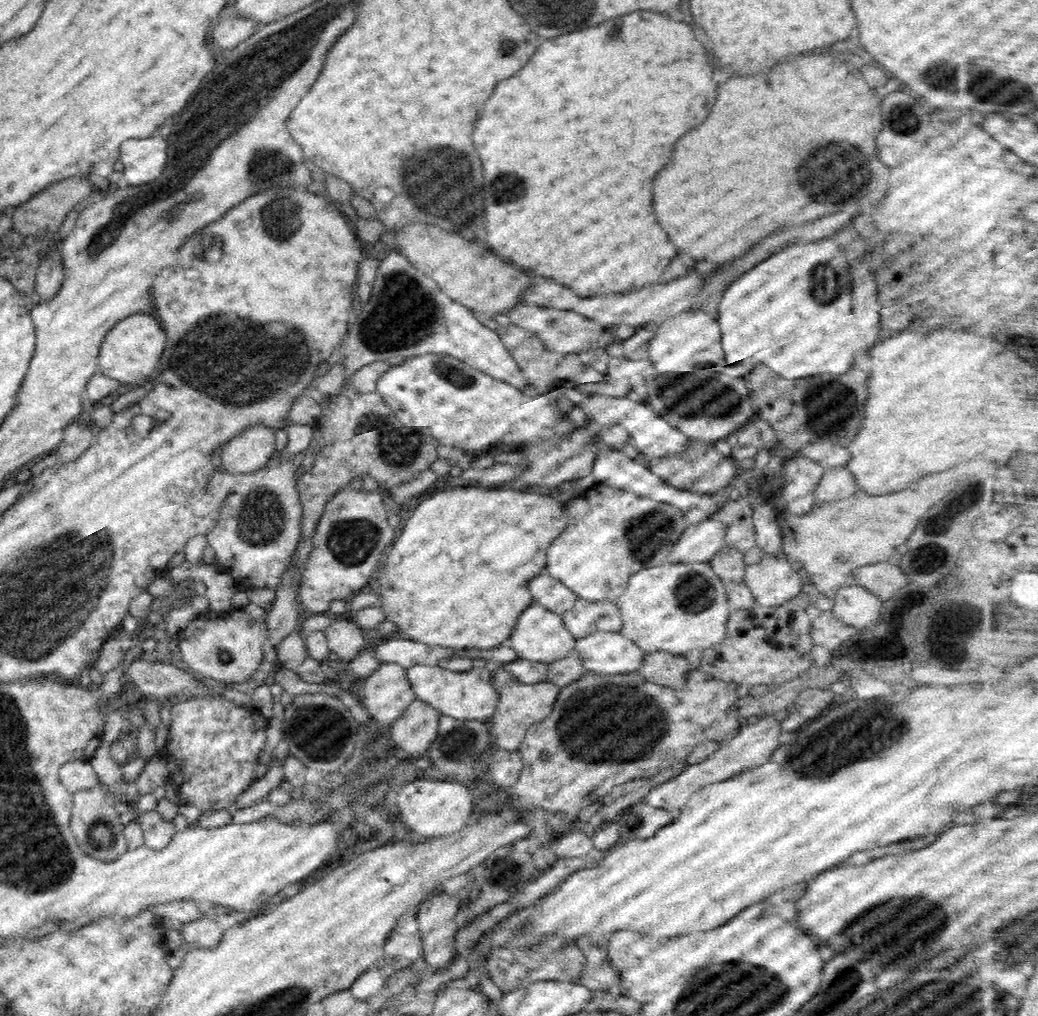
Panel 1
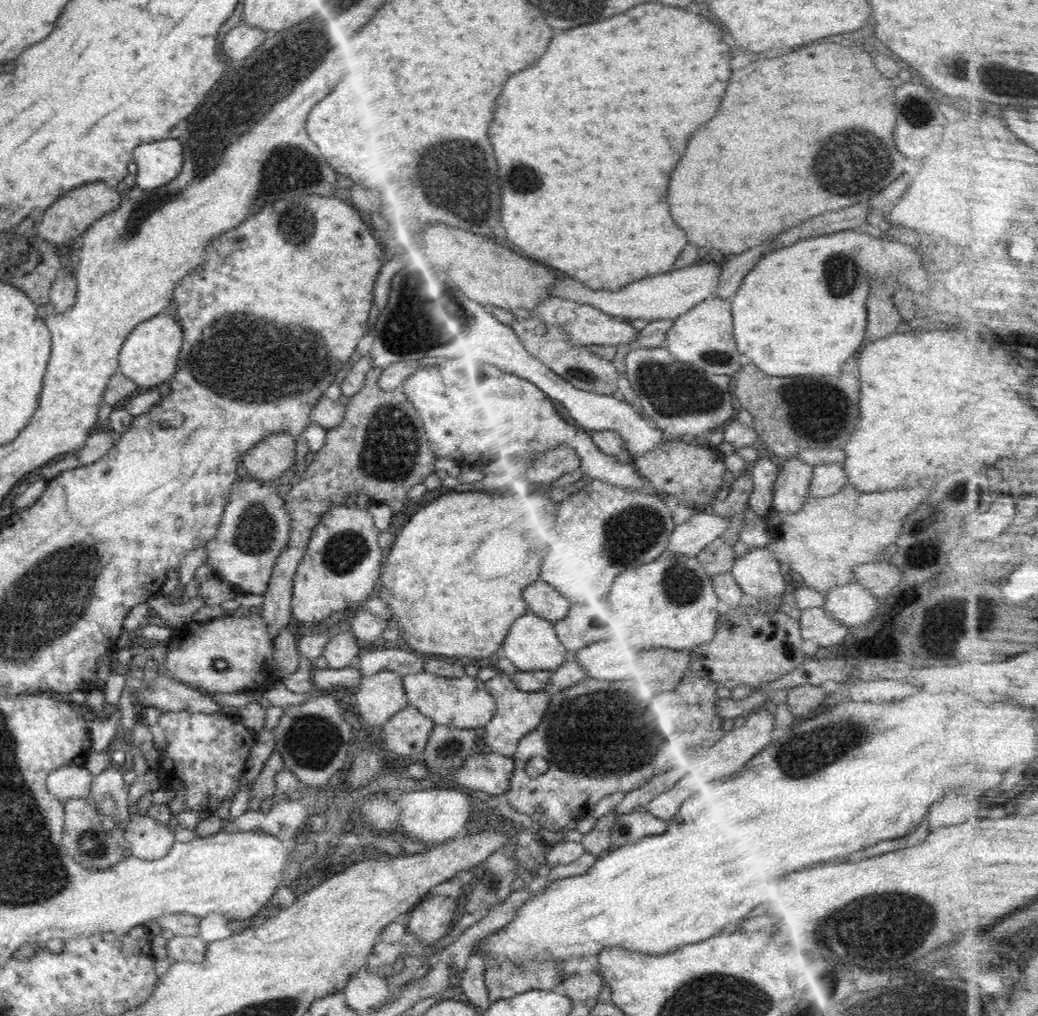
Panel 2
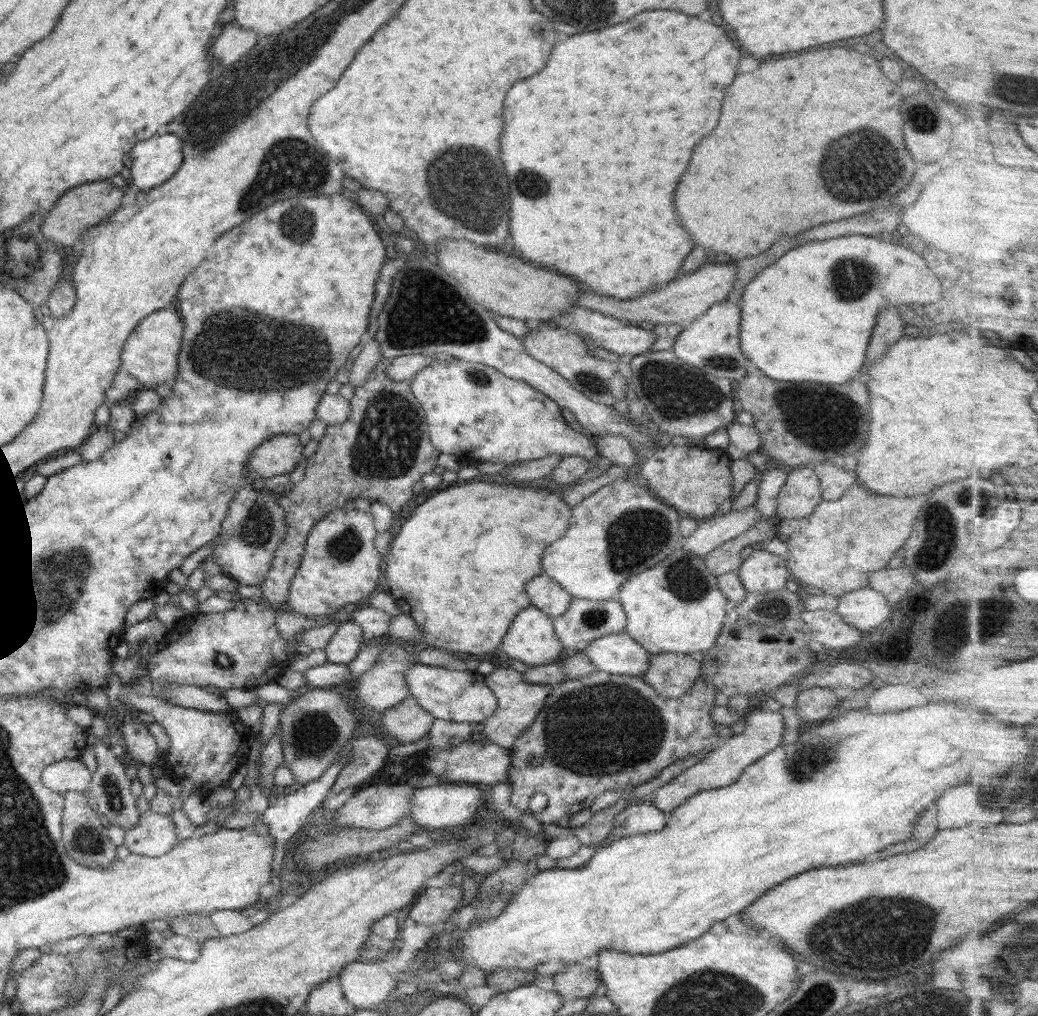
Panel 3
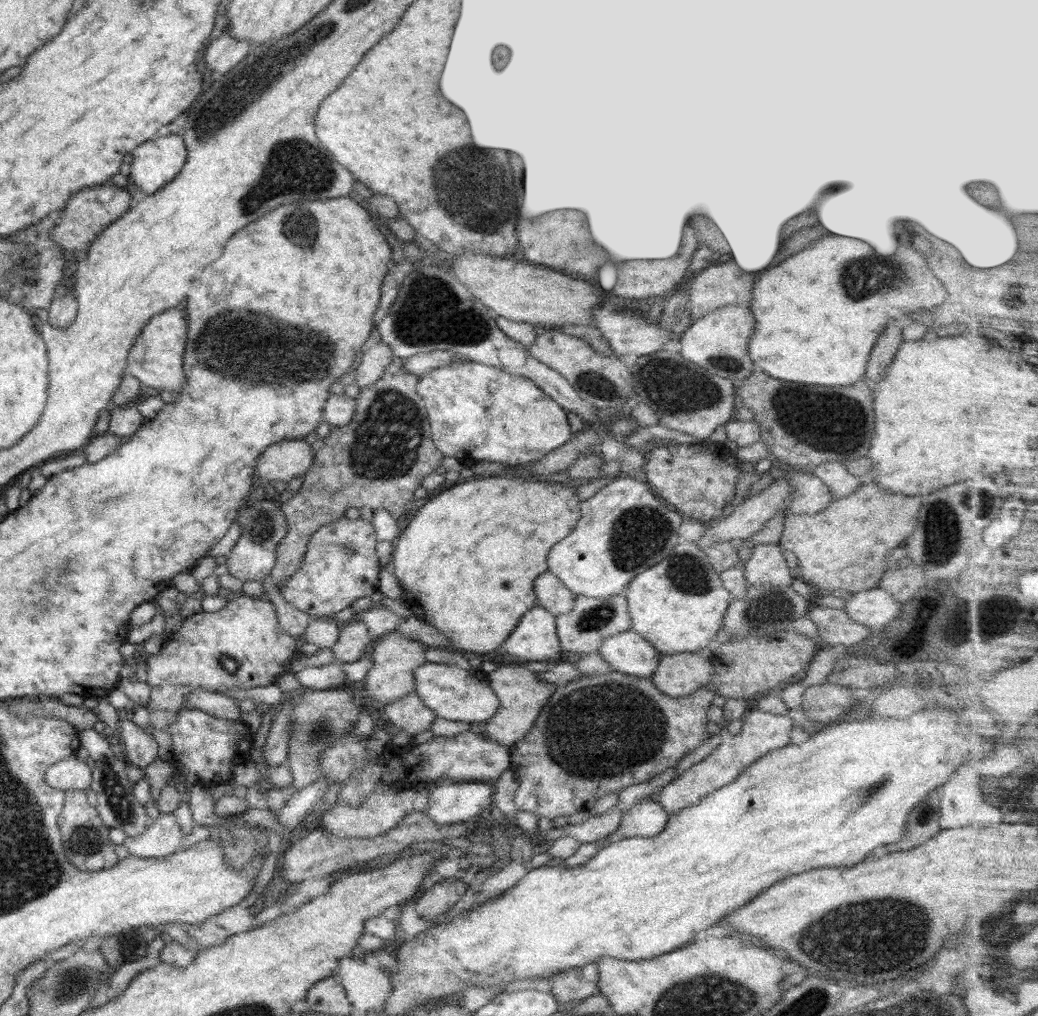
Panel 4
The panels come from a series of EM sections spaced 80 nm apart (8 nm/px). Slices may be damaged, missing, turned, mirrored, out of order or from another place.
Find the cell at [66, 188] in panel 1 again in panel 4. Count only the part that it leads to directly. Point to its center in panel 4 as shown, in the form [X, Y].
[88, 214]

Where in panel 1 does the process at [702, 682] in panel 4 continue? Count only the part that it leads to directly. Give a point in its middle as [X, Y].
[667, 670]

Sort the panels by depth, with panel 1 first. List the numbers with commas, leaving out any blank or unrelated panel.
1, 2, 3, 4

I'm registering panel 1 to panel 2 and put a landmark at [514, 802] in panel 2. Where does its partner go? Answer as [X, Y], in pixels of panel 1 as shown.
[523, 793]

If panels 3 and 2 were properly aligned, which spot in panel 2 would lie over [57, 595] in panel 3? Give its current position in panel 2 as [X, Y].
[60, 600]

